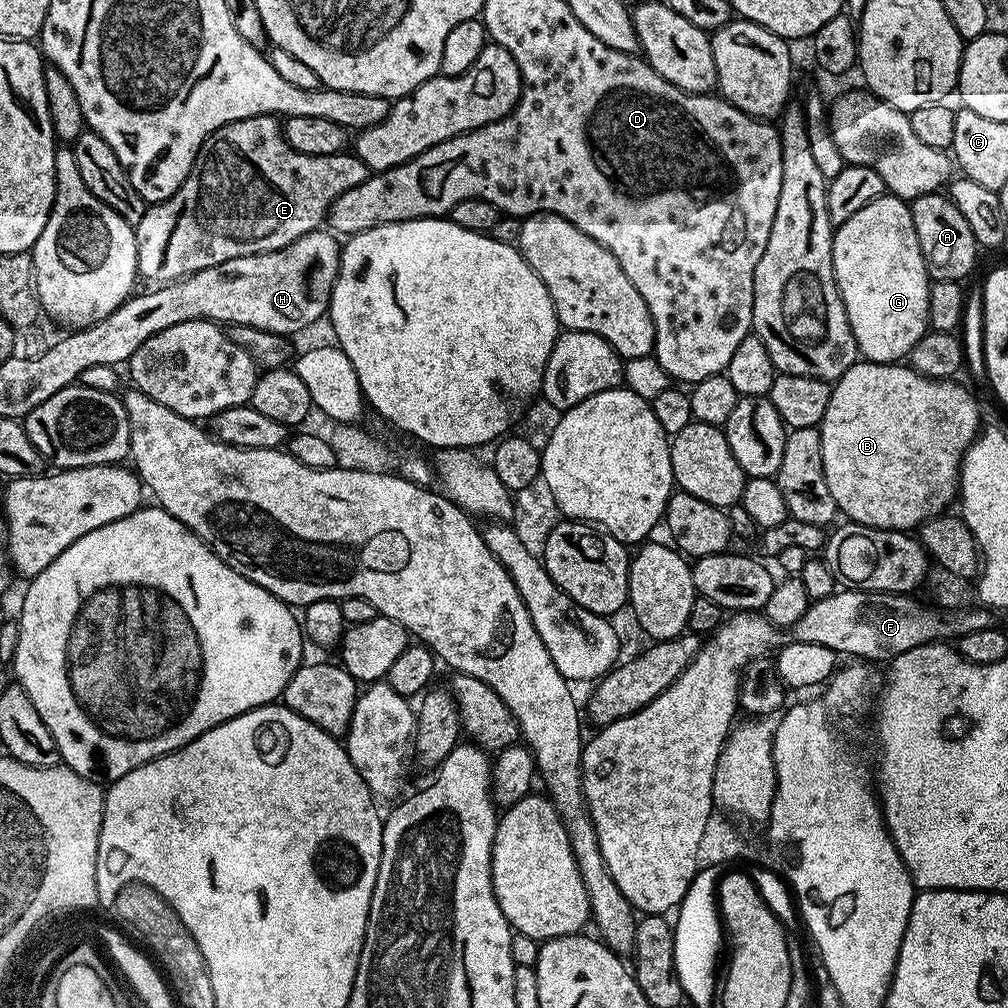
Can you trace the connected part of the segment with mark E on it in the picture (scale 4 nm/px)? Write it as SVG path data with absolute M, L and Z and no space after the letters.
M255 116L245 120L235 120L218 131L211 132L204 139L204 144L196 154L196 160L192 163L190 174L182 182L182 186L169 200L163 200L161 204L153 204L145 207L144 217L134 225L136 229L136 241L138 242L138 270L143 279L156 280L157 285L167 284L173 280L181 280L184 276L194 274L198 270L206 270L210 266L218 266L222 262L230 262L230 258L242 258L250 254L262 254L282 250L282 246L290 246L298 238L317 231L325 223L328 207L335 202L346 190L354 190L354 186L362 186L362 182L368 180L370 173L365 164L351 151L345 150L334 154L302 154L286 142L281 121L275 116Z

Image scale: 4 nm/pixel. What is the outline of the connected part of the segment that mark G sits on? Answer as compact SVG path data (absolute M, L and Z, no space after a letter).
M891 194L879 196L878 198L874 198L874 202L862 206L862 210L858 210L858 214L854 214L854 218L846 218L846 222L838 225L832 234L832 269L834 270L836 285L840 291L840 297L846 306L846 318L850 322L850 330L856 339L857 353L863 359L871 360L874 364L891 364L903 361L911 353L912 347L922 339L924 333L929 331L930 328L928 322L930 277L928 275L928 266L924 263L924 255L918 246L918 234L914 230L914 218L912 217L909 201L902 200L899 196Z

